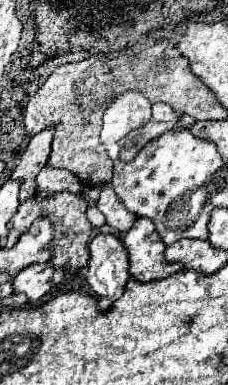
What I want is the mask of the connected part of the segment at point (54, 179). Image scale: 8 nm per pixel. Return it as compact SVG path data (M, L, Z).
M45 165L39 175L36 177L37 188L45 194L56 193L59 191L73 191L73 193L82 193L87 186L85 181L75 177L69 171L63 169L53 169Z

